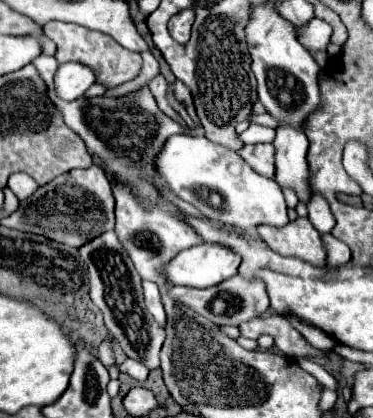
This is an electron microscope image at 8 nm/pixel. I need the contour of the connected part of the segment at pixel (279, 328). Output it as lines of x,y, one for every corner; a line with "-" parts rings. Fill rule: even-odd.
277,313
271,317
257,317
251,321
245,321
239,325
239,331
243,337
257,339
259,335
267,333
275,339
275,347
285,353
287,357
307,357
307,355
319,355
321,351
311,347
303,335
289,325
285,317
279,317

